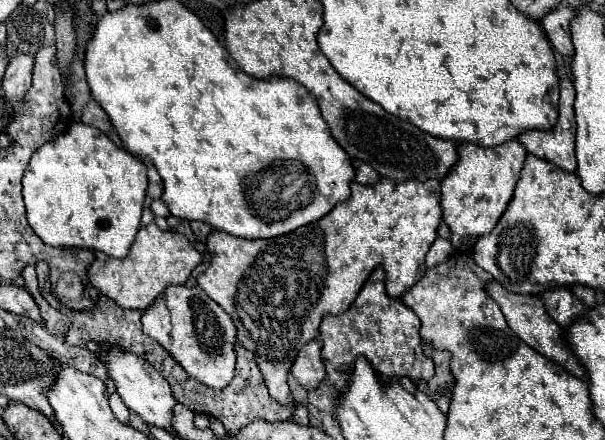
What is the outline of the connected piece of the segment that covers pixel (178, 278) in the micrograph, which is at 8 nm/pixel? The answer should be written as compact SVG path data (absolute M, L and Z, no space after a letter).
M148 224L138 230L136 240L126 258L116 260L104 252L96 252L94 264L88 268L90 282L122 308L146 310L156 302L160 294L172 284L186 284L192 270L202 264L200 252L188 242L186 236L176 232L164 232L156 224Z

